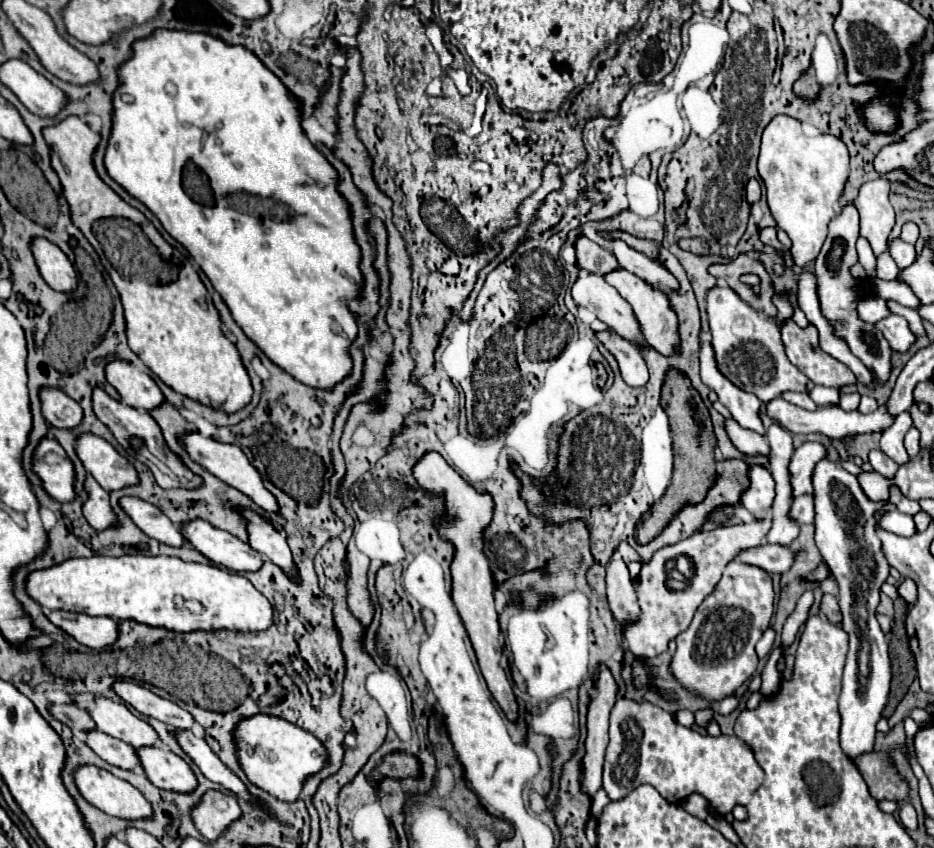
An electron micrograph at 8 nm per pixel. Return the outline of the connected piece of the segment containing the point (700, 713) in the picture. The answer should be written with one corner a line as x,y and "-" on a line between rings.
702,708
694,712
694,722
702,728
706,728
714,720
714,708

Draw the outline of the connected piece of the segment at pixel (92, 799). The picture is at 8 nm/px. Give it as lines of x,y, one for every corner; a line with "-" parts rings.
84,764
84,768
74,772
74,782
92,806
110,816
138,820
152,814
150,802
132,784
116,778
104,768

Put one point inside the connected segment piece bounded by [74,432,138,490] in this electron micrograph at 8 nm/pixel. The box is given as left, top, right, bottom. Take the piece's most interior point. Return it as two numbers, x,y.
112,471

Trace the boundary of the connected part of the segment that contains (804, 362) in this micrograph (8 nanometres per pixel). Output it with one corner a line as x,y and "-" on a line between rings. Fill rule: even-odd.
780,316
774,318
774,322
780,326
780,338
786,350
788,360
802,372
806,374
814,384
822,384
822,386
832,386
832,388
842,388
846,384
856,384
856,376
852,376
852,372
848,372
848,368
844,368
844,364
840,364
838,360
832,360
832,356
828,356
826,352
820,350
818,344
818,332
814,324
808,324
806,328
800,328
792,318
782,320

